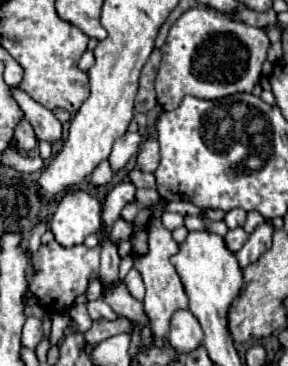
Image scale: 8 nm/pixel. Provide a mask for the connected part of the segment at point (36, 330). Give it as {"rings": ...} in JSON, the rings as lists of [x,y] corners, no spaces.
{"rings":[[[28,316],[24,330],[22,330],[22,346],[36,350],[36,346],[42,342],[44,334],[42,334],[42,322],[34,316]]]}

